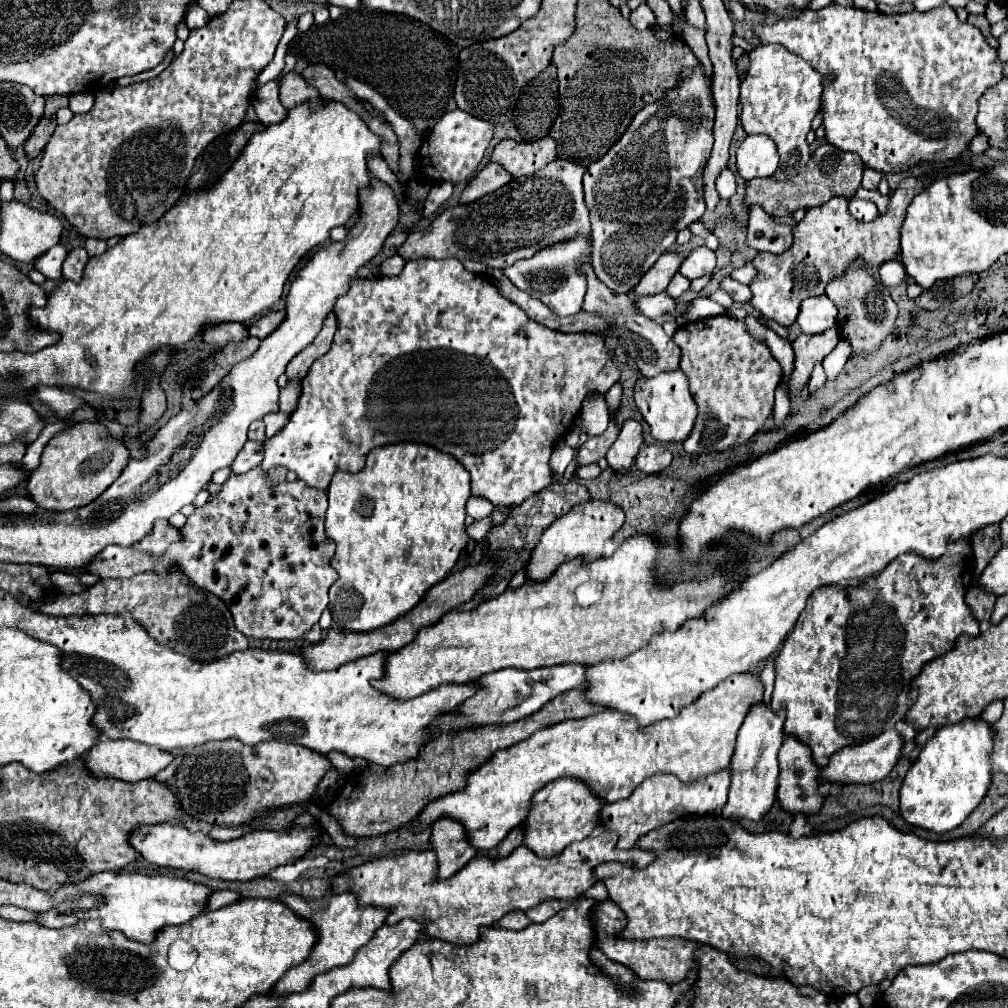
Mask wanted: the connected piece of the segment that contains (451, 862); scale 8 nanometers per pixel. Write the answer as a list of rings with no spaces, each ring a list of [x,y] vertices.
[[[441,820],[441,824],[433,824],[431,850],[437,854],[437,880],[451,878],[477,854],[473,848],[465,848],[461,824],[453,824],[453,820]]]

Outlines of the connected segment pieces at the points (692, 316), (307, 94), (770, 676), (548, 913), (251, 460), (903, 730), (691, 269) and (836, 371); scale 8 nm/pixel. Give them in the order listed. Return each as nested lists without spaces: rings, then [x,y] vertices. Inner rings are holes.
[[[695,298],[693,302],[683,306],[685,324],[687,322],[697,322],[697,320],[703,320],[703,318],[709,318],[709,316],[719,316],[719,314],[725,314],[725,312],[727,312],[727,308],[715,304],[709,298]]]
[[[295,72],[281,76],[277,84],[279,84],[279,102],[283,104],[285,110],[291,110],[301,102],[315,104],[319,98],[319,92],[315,88],[309,88],[309,84],[305,84],[305,80]]]
[[[770,659],[767,660],[766,664],[767,665],[760,673],[759,678],[764,684],[764,702],[765,704],[770,704],[775,680],[775,659],[772,659],[771,661]]]
[[[545,900],[533,908],[529,908],[525,914],[531,922],[543,922],[547,918],[551,918],[553,914],[557,914],[561,910],[561,902],[559,900]]]
[[[247,442],[241,452],[237,454],[237,458],[231,462],[231,474],[245,474],[249,472],[249,468],[255,468],[261,464],[261,456],[263,456],[263,444],[259,442]]]
[[[898,722],[895,725],[895,728],[902,736],[903,742],[905,744],[905,748],[909,748],[909,742],[913,742],[913,740],[916,739],[917,732],[915,732],[915,730],[911,728],[911,726],[907,726],[907,724],[903,724],[903,722]]]
[[[699,246],[693,252],[689,252],[689,256],[683,260],[679,268],[679,272],[689,280],[701,278],[703,274],[709,274],[713,270],[715,270],[715,252],[705,246]]]
[[[839,342],[835,346],[835,350],[829,356],[825,356],[823,368],[825,368],[825,374],[827,374],[829,380],[835,380],[841,374],[841,370],[843,370],[849,356],[851,356],[851,348],[845,342]]]

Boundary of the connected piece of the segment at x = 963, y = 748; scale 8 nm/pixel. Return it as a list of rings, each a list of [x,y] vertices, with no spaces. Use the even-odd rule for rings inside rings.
[[[981,716],[965,718],[953,726],[945,726],[927,740],[917,760],[909,768],[901,786],[901,814],[919,828],[937,834],[953,830],[981,804],[993,784],[991,752],[995,746],[995,732]]]

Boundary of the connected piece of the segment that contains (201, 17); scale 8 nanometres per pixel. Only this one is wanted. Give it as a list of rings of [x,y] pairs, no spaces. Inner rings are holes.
[[[191,8],[191,30],[205,26],[209,20],[209,14],[203,8]]]

